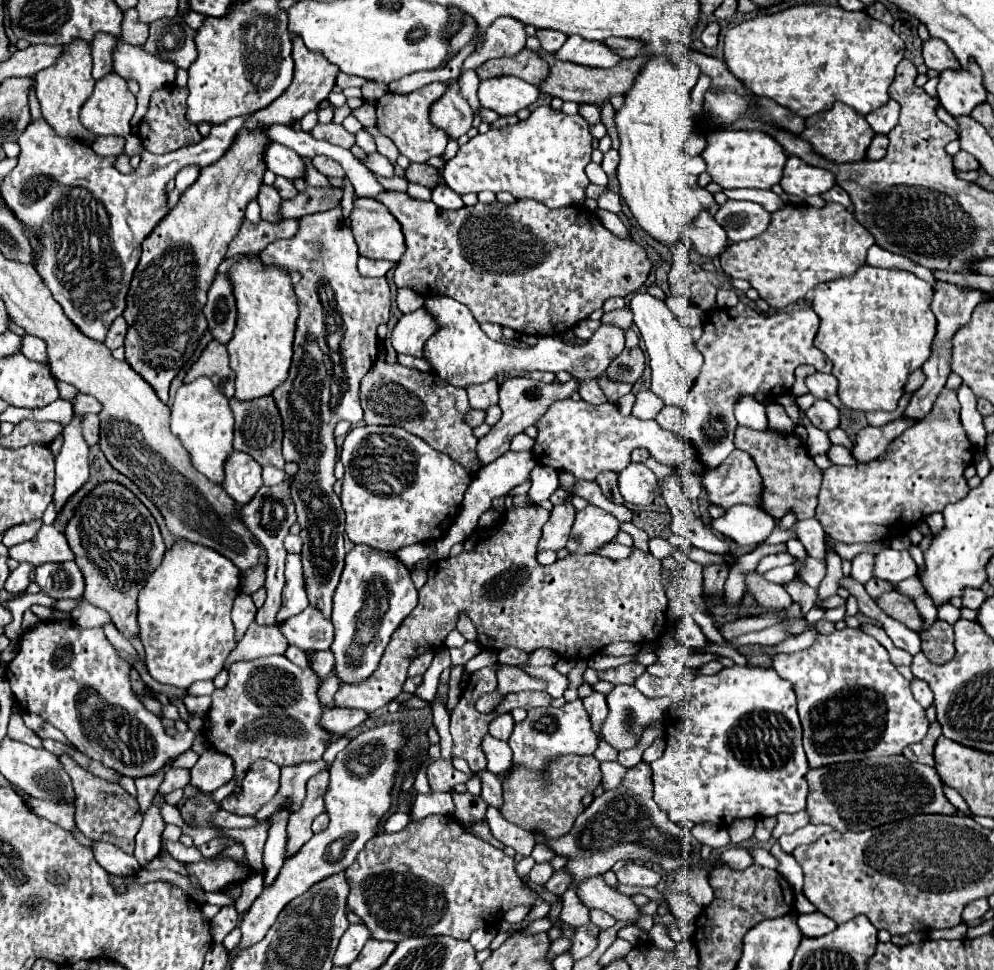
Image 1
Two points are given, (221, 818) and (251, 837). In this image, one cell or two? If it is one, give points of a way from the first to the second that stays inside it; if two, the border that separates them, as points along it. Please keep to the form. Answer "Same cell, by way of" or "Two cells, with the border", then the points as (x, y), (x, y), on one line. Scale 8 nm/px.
Two cells, with the border (223, 831), (225, 829), (234, 828), (255, 828), (256, 826), (262, 824), (262, 821)

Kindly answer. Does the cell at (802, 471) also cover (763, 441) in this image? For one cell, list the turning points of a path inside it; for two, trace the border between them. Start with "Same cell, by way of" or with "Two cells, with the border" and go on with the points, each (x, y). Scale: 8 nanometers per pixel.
Same cell, by way of (781, 442)

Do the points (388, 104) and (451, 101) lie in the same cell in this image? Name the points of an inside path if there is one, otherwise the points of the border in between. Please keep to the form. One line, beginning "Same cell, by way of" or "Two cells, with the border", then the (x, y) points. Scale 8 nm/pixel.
Two cells, with the border (449, 83), (445, 94), (439, 100), (436, 100), (432, 104), (432, 108), (430, 108), (431, 123), (435, 127), (442, 128), (449, 138)

